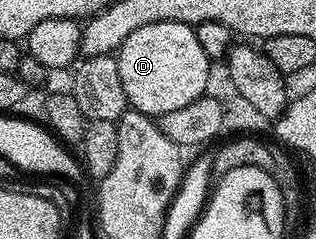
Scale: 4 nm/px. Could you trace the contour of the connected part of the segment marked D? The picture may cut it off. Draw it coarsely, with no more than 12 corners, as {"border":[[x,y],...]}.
{"border":[[153,22],[117,49],[134,111],[203,96],[212,61],[194,27]]}

